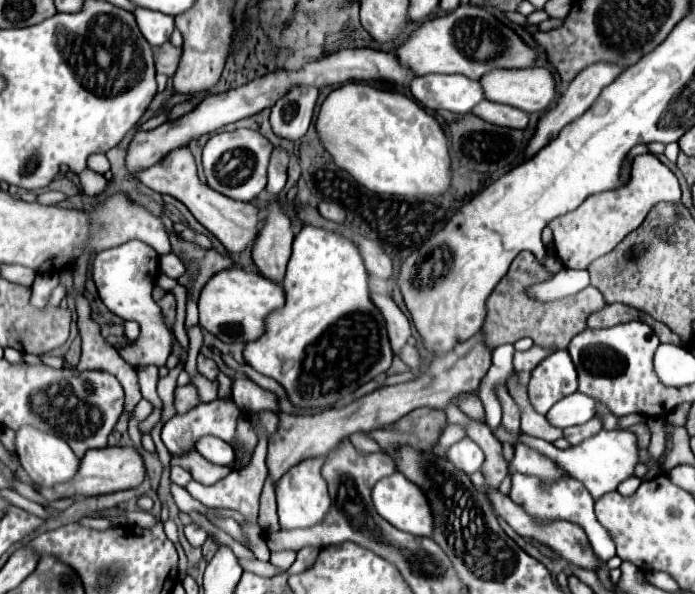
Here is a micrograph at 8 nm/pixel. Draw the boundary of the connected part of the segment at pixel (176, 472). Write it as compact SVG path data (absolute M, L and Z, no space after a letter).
M172 467L172 469L170 469L170 479L172 479L172 483L178 483L178 485L186 487L186 483L188 483L192 477L188 475L186 469L182 469L182 467Z

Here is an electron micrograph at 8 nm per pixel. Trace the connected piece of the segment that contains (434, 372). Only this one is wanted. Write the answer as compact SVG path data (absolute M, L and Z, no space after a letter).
M476 333L470 341L464 341L454 351L434 357L432 363L428 365L428 369L422 371L420 377L414 381L378 387L376 391L356 399L350 405L328 409L324 413L310 415L310 417L294 417L294 415L278 413L278 417L280 417L278 435L272 435L268 439L268 457L266 457L268 475L274 483L274 487L278 485L280 477L284 473L288 473L294 465L298 465L306 459L312 459L312 457L328 455L334 447L338 447L338 443L342 439L346 439L348 435L352 435L356 431L368 433L378 425L396 423L398 419L402 419L404 415L414 411L416 407L424 407L424 405L442 409L442 411L452 411L452 405L450 405L452 397L458 393L464 393L464 391L476 391L480 381L484 379L486 371L490 369L490 363L492 363L492 351L488 347L484 347L484 343L480 341L480 333Z

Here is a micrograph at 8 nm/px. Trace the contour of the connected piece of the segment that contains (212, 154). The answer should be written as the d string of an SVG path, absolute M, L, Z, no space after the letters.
M236 129L216 133L208 139L202 153L202 165L208 185L236 201L252 201L266 189L266 167L270 161L272 143L258 131Z

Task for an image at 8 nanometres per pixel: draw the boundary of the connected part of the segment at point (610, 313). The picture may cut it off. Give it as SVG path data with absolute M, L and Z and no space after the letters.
M612 303L606 305L604 309L596 311L594 315L588 317L588 327L590 329L606 329L606 327L614 327L620 323L630 323L630 321L638 321L640 319L640 311L622 303Z

